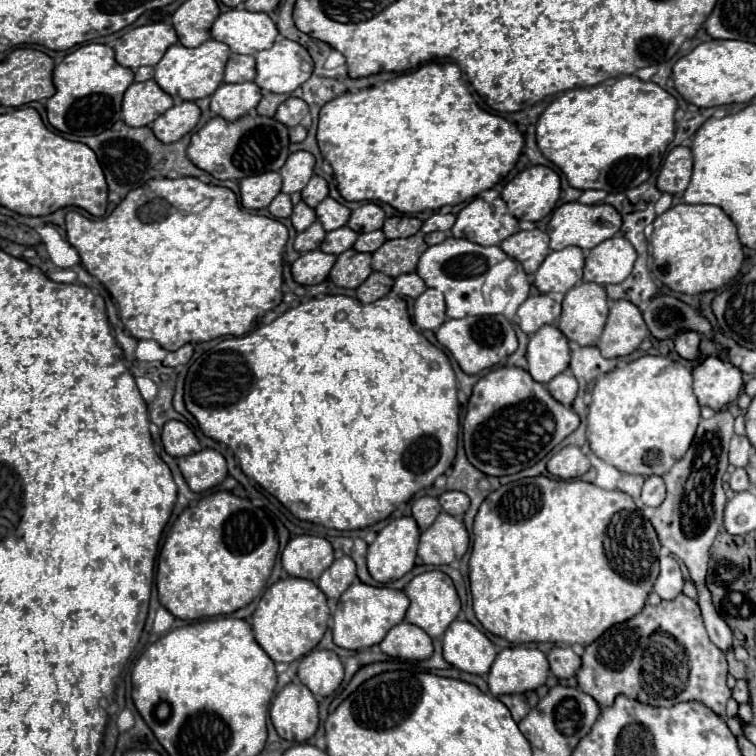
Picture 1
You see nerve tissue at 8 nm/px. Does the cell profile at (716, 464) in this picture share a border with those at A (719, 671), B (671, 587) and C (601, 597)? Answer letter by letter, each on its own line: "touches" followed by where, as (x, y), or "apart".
A: touches (706, 628)
B: touches (674, 556)
C: touches (655, 531)

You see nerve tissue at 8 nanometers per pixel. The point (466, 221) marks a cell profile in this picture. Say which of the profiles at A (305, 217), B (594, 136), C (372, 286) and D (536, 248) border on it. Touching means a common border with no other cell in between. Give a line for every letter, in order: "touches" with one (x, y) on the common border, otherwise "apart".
A: apart
B: apart
C: apart
D: touches (509, 236)

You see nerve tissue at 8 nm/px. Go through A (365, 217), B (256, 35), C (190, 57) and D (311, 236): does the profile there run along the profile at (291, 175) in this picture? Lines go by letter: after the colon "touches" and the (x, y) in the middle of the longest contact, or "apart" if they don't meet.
A: apart
B: apart
C: apart
D: apart

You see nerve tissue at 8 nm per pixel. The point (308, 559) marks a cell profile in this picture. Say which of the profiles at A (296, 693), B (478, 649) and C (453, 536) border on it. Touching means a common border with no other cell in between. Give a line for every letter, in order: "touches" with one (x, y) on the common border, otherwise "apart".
A: apart
B: apart
C: apart

